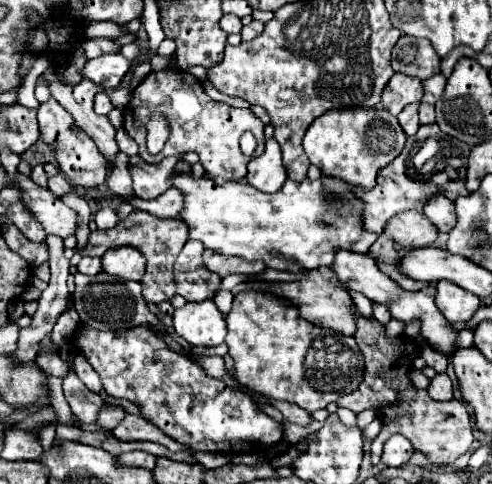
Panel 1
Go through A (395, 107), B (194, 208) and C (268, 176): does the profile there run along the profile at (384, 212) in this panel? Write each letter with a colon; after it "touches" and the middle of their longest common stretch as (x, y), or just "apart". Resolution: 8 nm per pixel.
A: apart
B: touches (361, 213)
C: apart

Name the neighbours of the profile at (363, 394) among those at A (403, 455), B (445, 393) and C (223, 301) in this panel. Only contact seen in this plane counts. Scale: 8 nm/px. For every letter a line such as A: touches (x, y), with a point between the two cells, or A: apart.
A: touches (403, 436)
B: touches (437, 400)
C: apart

